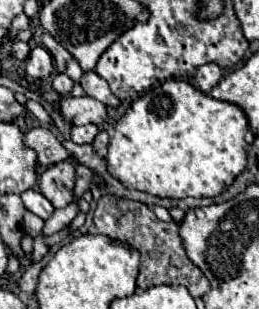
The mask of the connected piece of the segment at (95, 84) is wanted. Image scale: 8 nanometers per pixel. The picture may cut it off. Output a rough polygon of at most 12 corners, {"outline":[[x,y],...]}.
{"outline":[[95,71],[83,73],[79,83],[85,95],[107,109],[121,105],[109,83]]}

